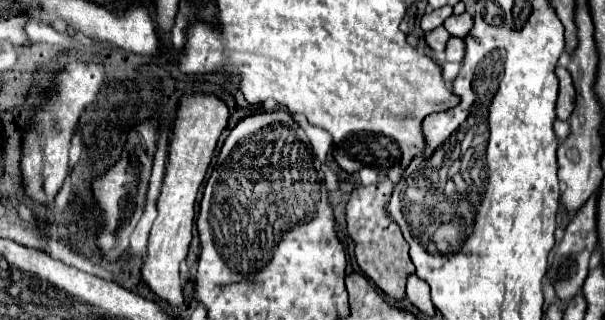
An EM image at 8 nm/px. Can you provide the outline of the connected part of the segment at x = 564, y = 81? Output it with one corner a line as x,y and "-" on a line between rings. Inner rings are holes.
557,67
555,69
557,77
559,77
559,97
557,97
557,119
563,119
567,121
573,107
575,107
575,89
573,89
573,83
571,83
571,75
565,67

